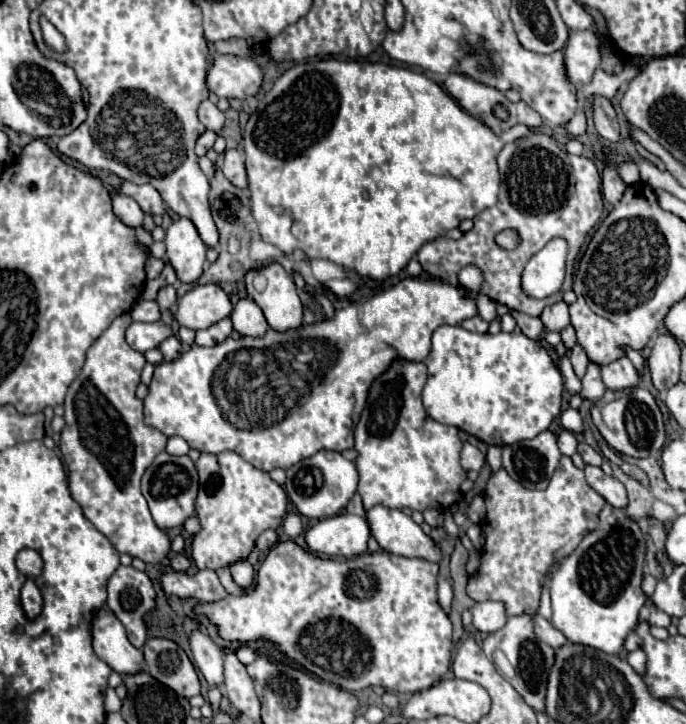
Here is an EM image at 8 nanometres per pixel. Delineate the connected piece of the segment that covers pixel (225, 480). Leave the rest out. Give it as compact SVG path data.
M201 454L197 460L197 470L199 496L195 508L201 522L201 532L193 538L191 560L199 570L217 570L247 558L251 546L263 530L281 526L287 512L287 494L269 478L269 474L257 470L249 462L243 462L237 454L229 454L227 458Z

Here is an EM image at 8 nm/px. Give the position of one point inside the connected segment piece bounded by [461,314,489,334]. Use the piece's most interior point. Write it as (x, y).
(477, 324)

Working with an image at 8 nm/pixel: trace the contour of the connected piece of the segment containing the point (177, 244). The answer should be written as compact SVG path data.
M189 218L175 220L165 232L167 260L175 266L181 282L195 282L203 274L207 246L199 238L195 224Z

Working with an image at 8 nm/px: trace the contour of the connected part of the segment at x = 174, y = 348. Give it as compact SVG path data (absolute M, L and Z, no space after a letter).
M171 336L171 338L167 338L167 340L161 342L159 350L165 356L165 360L175 360L181 354L181 342L179 342L177 336Z

